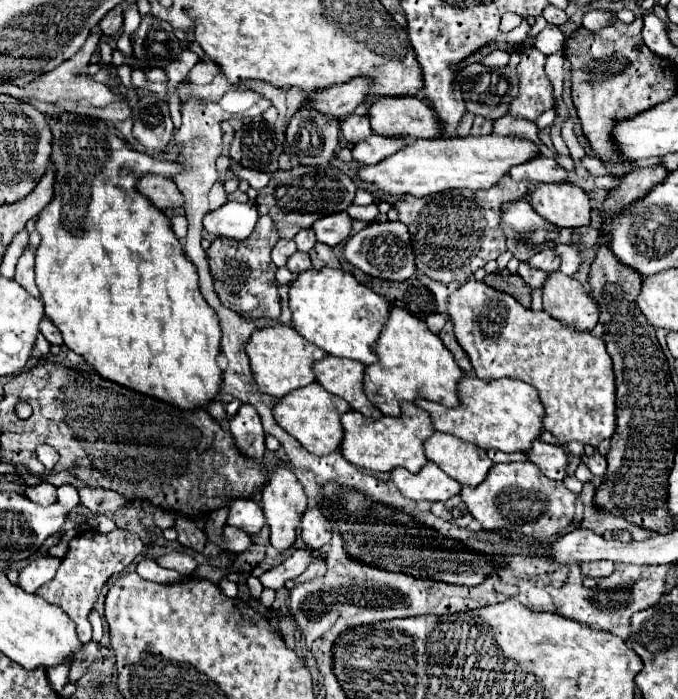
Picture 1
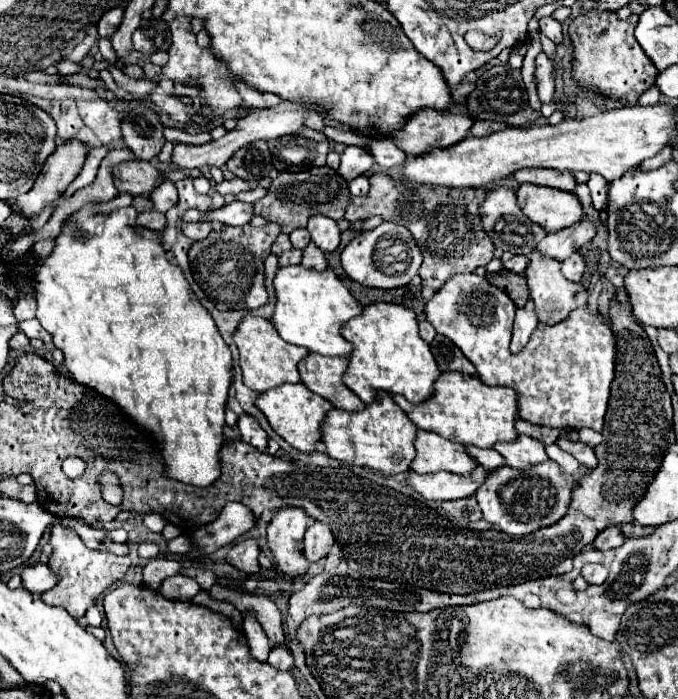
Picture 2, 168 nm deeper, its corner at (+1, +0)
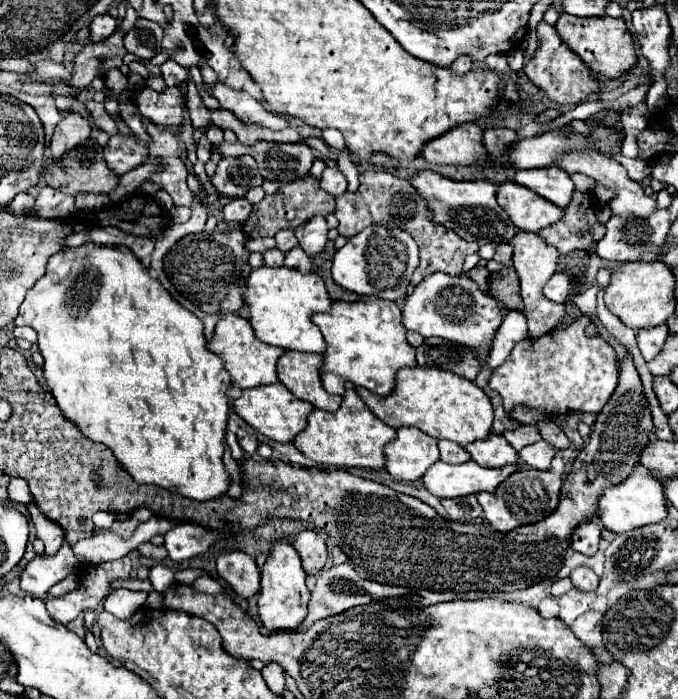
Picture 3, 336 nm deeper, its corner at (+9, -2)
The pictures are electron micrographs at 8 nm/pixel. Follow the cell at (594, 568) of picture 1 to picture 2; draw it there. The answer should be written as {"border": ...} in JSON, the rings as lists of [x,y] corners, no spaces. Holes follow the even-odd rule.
{"border":[[[585,565],[583,569],[581,569],[581,575],[585,577],[585,581],[587,583],[595,583],[595,585],[601,585],[605,579],[607,579],[607,575],[609,575],[609,569],[607,567],[603,567],[603,565]]]}

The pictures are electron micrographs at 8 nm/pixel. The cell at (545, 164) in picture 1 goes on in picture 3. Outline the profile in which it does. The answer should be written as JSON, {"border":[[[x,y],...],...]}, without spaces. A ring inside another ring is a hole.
{"border":[[[553,165],[553,169],[525,169],[525,171],[519,169],[519,171],[515,171],[513,179],[519,185],[545,197],[553,205],[559,205],[561,209],[565,209],[569,205],[571,195],[575,191],[575,185],[571,181],[569,173],[555,165]]]}

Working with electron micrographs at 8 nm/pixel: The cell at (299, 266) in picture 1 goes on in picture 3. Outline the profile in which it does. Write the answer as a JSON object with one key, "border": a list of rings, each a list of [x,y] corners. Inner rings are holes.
{"border":[[[269,249],[263,253],[263,261],[267,267],[281,267],[283,265],[283,253],[279,249]]]}

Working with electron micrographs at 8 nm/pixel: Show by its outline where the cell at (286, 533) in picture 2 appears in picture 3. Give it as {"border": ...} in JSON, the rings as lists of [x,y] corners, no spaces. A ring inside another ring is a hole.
{"border":[[[277,541],[271,547],[271,555],[261,571],[261,595],[259,595],[259,619],[261,625],[269,631],[297,631],[307,617],[309,589],[305,585],[305,571],[297,551],[287,541]]]}

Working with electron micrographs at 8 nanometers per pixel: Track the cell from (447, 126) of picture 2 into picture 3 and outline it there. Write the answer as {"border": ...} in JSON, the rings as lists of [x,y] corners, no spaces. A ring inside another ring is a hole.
{"border":[[[465,123],[425,143],[421,157],[431,165],[475,165],[489,153],[483,143],[483,129],[477,123]]]}

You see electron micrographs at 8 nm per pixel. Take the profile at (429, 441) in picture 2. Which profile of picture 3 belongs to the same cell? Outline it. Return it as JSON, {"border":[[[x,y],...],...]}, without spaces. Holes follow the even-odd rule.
{"border":[[[399,427],[395,437],[395,441],[389,441],[389,445],[385,445],[385,469],[387,473],[397,479],[397,481],[415,481],[419,477],[425,475],[425,471],[439,461],[439,449],[437,449],[437,439],[429,437],[427,433],[413,429],[413,427]]]}

